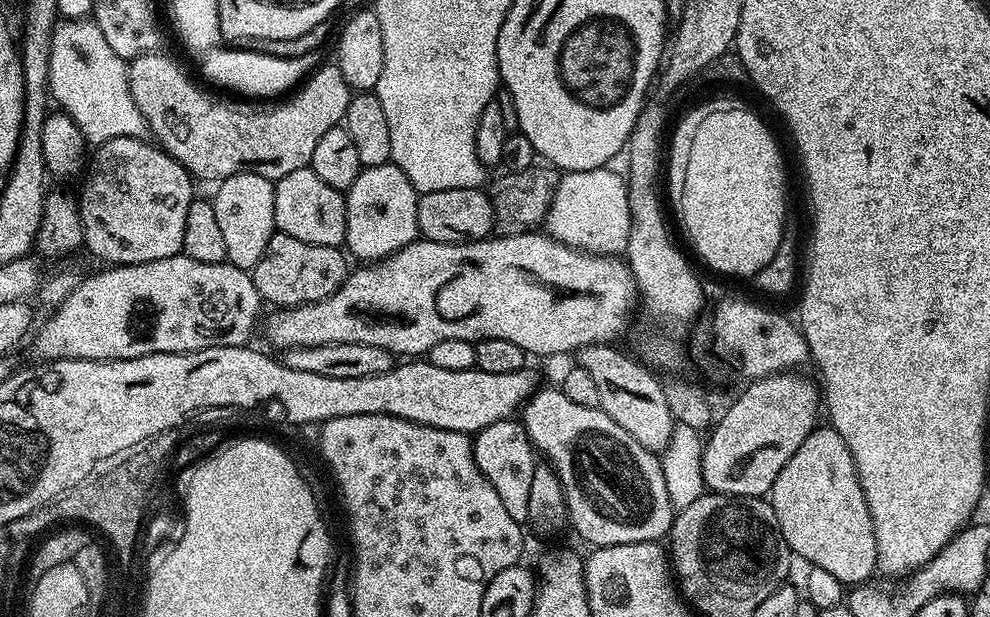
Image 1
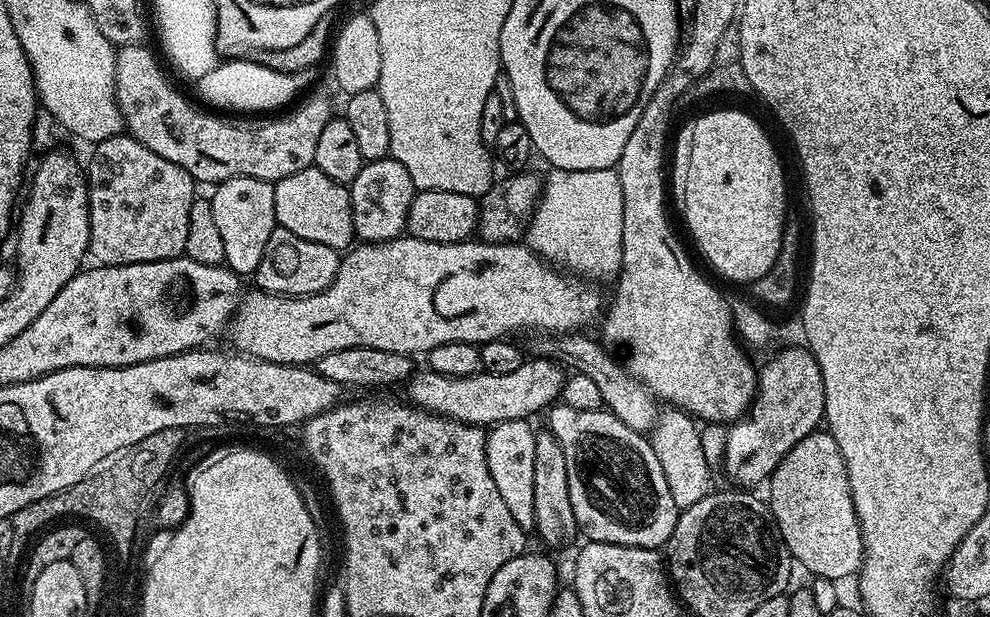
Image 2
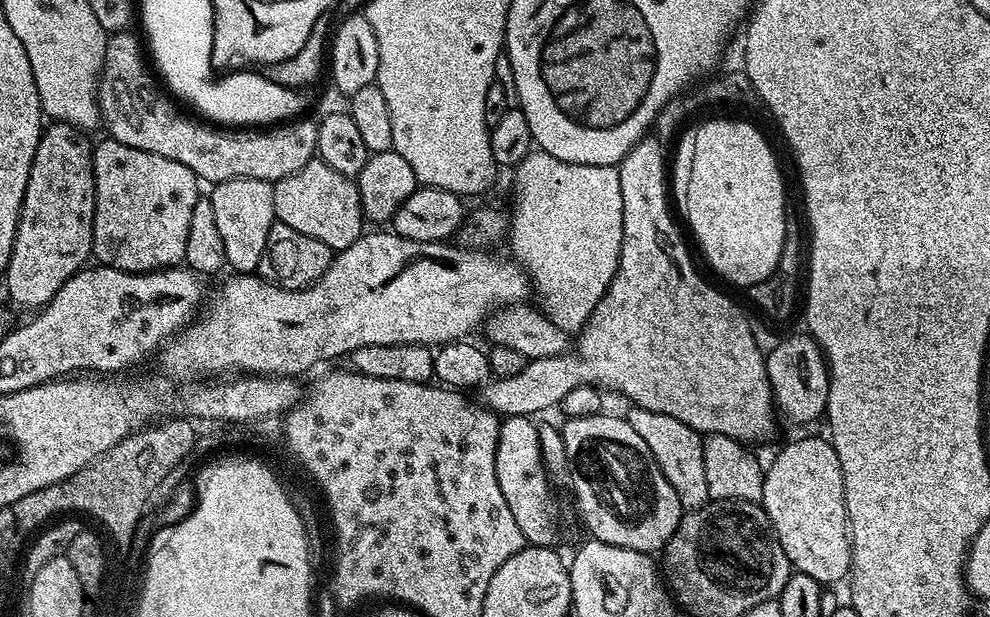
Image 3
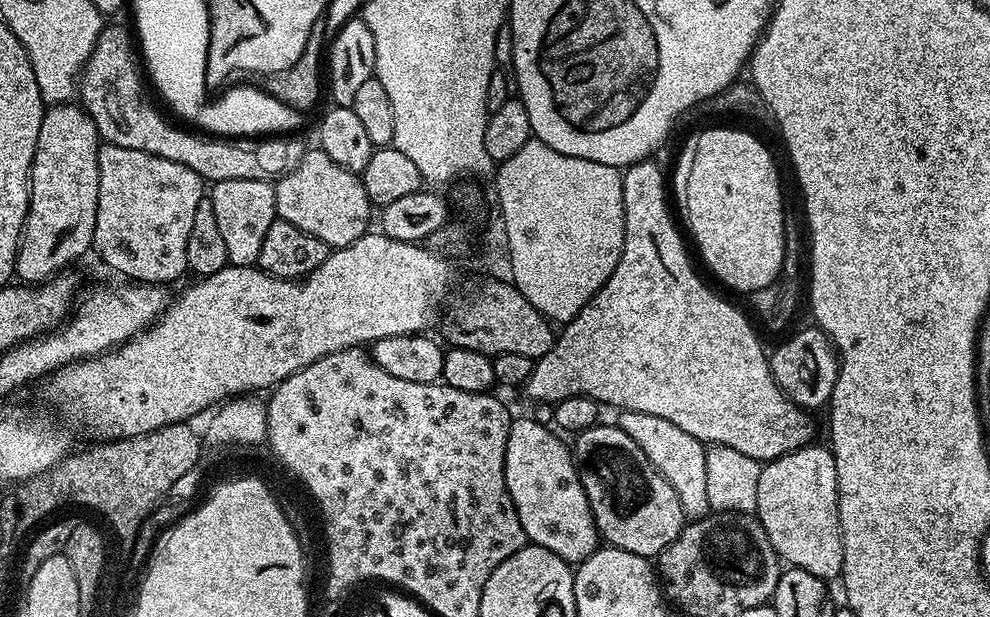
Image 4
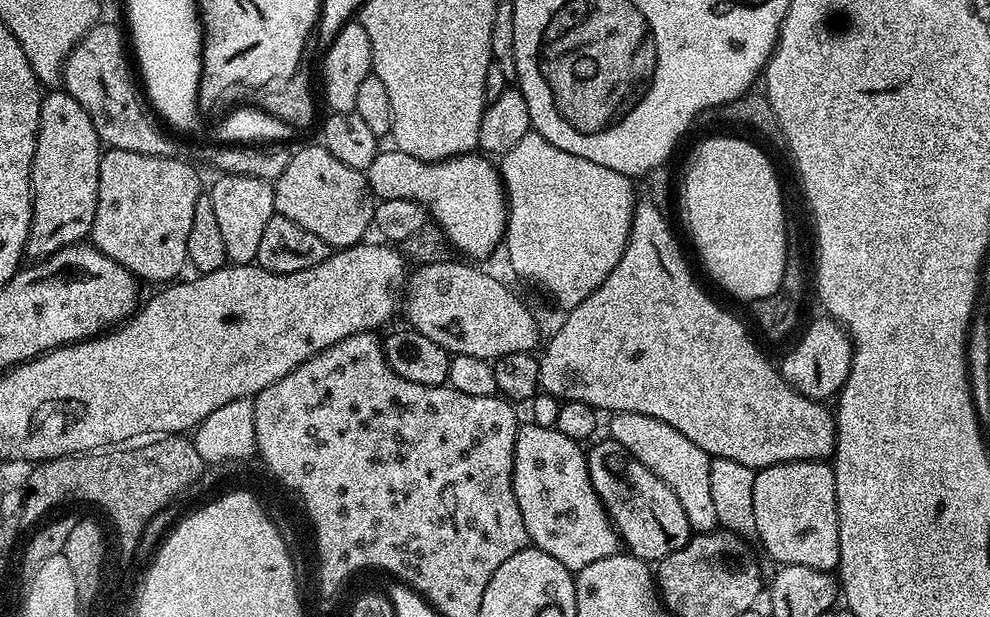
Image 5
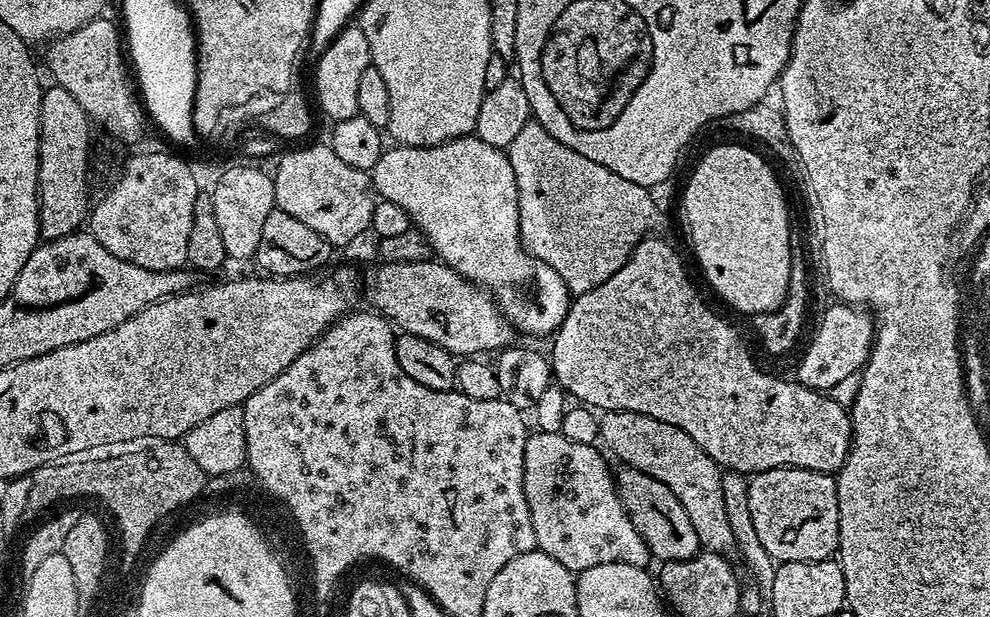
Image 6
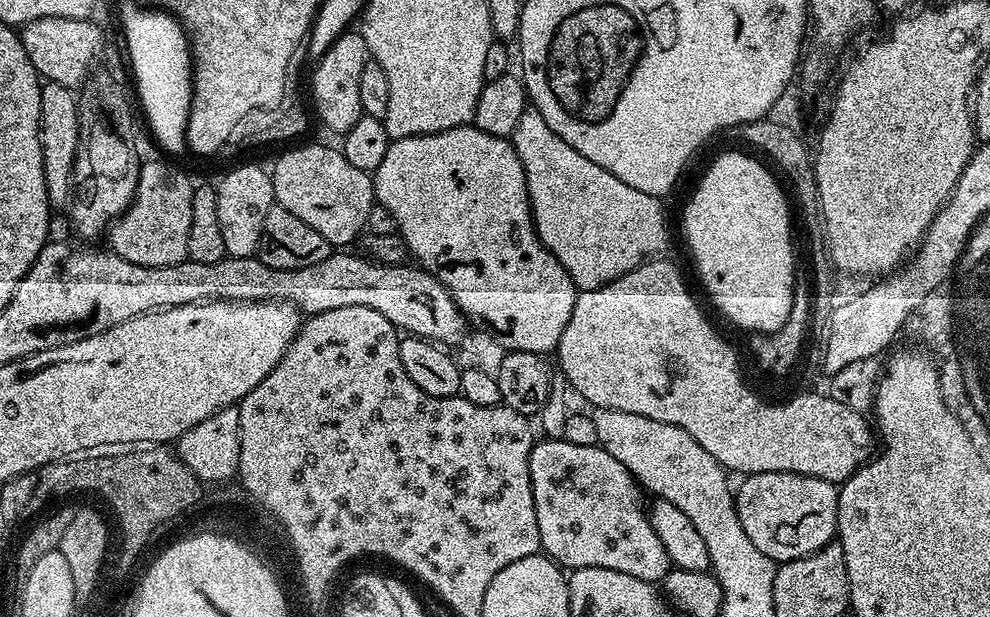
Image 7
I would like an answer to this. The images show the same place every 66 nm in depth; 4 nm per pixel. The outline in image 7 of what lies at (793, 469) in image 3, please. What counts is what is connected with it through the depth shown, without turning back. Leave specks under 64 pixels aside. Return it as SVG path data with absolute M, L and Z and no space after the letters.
M753 472L745 475L744 480L734 492L736 501L736 514L742 522L742 530L750 534L750 542L762 550L772 560L787 562L797 560L803 556L809 556L833 543L837 535L836 530L836 497L837 485L822 478L803 476L793 472Z

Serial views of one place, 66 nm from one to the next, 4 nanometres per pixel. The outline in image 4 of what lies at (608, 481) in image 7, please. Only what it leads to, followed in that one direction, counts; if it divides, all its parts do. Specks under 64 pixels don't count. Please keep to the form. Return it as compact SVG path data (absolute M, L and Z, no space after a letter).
M517 415L513 419L506 438L504 481L525 537L576 566L596 551L602 537L596 530L586 490L576 471L573 449L569 445L567 448L549 428L532 416Z

